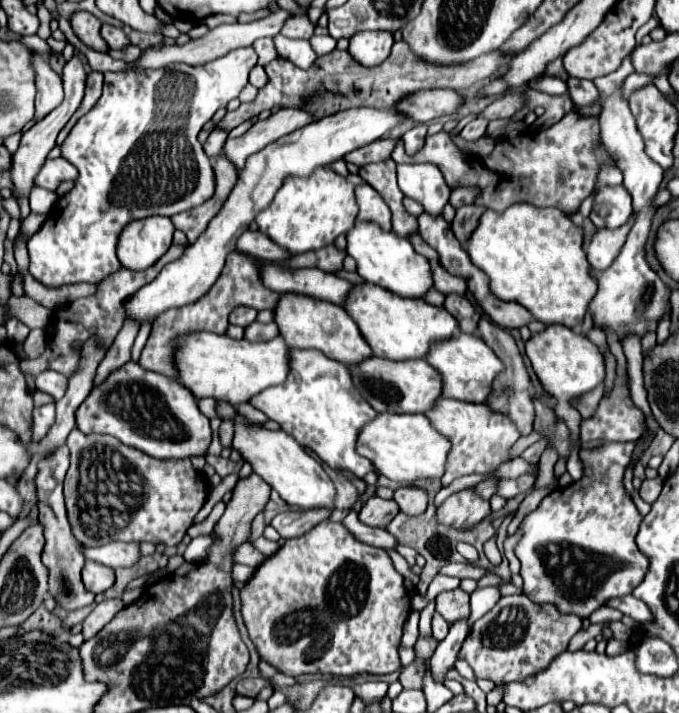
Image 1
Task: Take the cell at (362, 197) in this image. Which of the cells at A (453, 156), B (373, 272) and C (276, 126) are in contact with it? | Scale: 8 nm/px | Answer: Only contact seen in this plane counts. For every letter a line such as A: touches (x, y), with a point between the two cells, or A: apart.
A: apart
B: touches (376, 224)
C: apart

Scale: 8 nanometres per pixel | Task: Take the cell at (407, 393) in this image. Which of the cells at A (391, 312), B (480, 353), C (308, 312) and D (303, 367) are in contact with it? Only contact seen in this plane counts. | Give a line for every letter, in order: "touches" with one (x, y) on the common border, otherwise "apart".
A: touches (396, 360)
B: touches (437, 373)
C: touches (359, 361)
D: touches (359, 391)

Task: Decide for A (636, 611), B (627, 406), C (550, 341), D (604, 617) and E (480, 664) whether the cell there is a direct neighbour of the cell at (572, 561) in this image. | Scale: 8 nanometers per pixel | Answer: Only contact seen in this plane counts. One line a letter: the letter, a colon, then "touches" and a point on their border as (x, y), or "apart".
A: touches (616, 597)
B: touches (618, 442)
C: touches (582, 464)
D: touches (595, 609)
E: touches (550, 604)

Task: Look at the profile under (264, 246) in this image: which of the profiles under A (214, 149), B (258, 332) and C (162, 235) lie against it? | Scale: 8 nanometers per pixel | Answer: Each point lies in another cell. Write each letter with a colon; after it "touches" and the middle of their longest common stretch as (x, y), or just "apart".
A: apart
B: apart
C: apart

